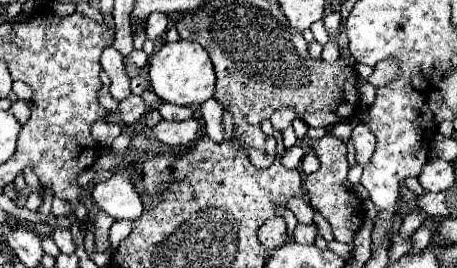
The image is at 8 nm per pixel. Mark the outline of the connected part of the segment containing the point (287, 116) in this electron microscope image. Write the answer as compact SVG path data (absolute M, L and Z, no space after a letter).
M283 107L283 109L277 109L277 113L273 113L271 123L277 131L283 131L285 127L289 127L293 123L295 117L297 117L297 113L293 107Z

